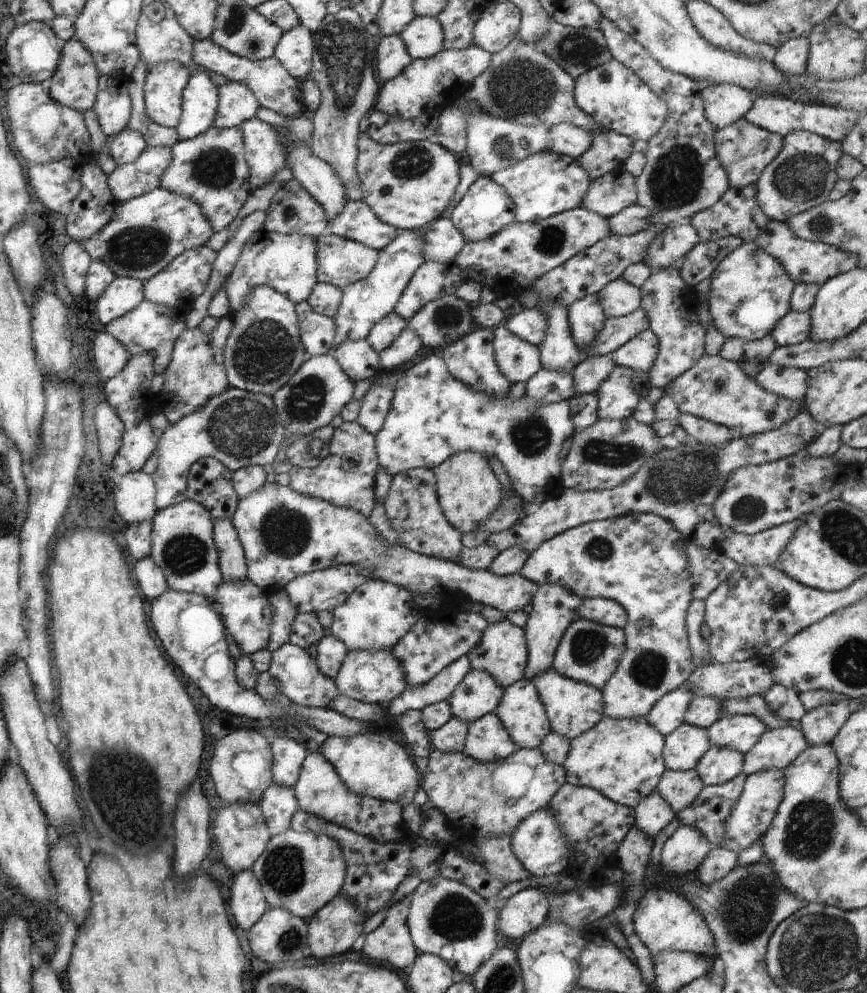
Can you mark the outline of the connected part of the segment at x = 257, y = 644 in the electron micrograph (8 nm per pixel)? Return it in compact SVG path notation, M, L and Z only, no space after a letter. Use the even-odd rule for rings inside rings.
M247 578L238 583L222 582L215 591L213 602L215 602L224 630L230 634L243 655L252 655L266 649L270 633L269 622L272 617L268 594L269 592L257 588Z

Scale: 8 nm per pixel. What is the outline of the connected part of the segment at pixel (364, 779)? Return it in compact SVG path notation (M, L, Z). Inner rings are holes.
M378 730L367 731L365 734L354 737L327 737L320 745L320 755L329 762L341 782L353 794L359 796L370 796L371 798L400 804L404 807L411 803L411 798L415 795L415 790L420 786L419 778L421 777L416 771L412 759L407 753L402 741L397 737L395 740L391 736L381 735Z

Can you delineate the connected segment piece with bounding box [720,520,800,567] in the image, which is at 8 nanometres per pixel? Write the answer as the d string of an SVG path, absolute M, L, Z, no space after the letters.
M798 520L783 523L754 535L722 528L725 534L720 544L721 551L738 566L771 566L799 523Z

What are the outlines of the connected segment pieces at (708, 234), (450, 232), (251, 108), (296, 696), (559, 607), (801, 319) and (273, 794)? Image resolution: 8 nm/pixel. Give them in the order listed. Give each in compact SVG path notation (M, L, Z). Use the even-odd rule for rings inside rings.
M754 185L740 189L729 187L713 206L689 217L689 225L693 227L701 243L723 239L729 235L741 237L743 243L751 242L765 228L767 221L768 218L761 212L760 206L757 206Z
M435 219L422 234L420 248L422 260L449 265L463 248L464 243L463 235L449 222L449 219Z
M228 81L217 86L218 107L212 125L218 129L237 127L238 124L255 117L260 107L256 98L238 82Z
M289 642L270 653L270 667L267 674L277 681L283 696L287 697L291 703L304 707L327 709L339 694L334 681L319 672L314 658L309 657L305 649Z
M554 584L535 586L536 589L530 600L531 611L527 615L525 626L522 627L527 653L526 665L523 673L523 679L526 681L531 681L552 668L552 658L557 643L563 636L562 632L571 624L571 621L575 620L576 608L583 600L575 596L571 591Z
M789 311L776 322L767 335L773 339L777 347L786 347L807 339L809 327L808 312Z
M273 782L263 791L257 807L262 812L270 838L285 832L289 828L290 818L298 810L293 789Z

